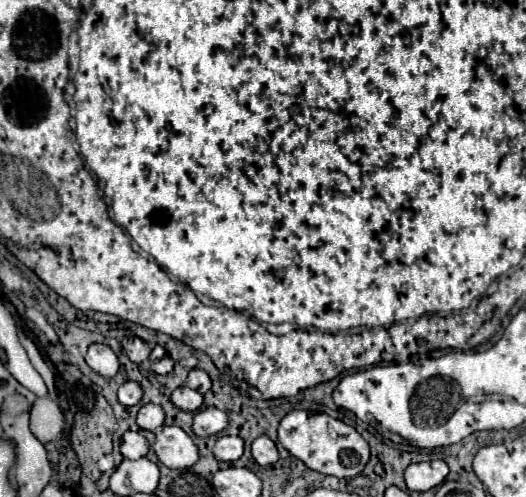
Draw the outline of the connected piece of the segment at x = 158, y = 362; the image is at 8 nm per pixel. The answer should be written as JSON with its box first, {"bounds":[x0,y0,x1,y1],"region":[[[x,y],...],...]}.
{"bounds":[150,345,174,375],"region":[[[156,345],[152,349],[152,353],[150,353],[150,365],[152,365],[152,371],[156,371],[158,375],[166,375],[166,373],[172,371],[174,361],[172,361],[172,357],[160,345]]]}

